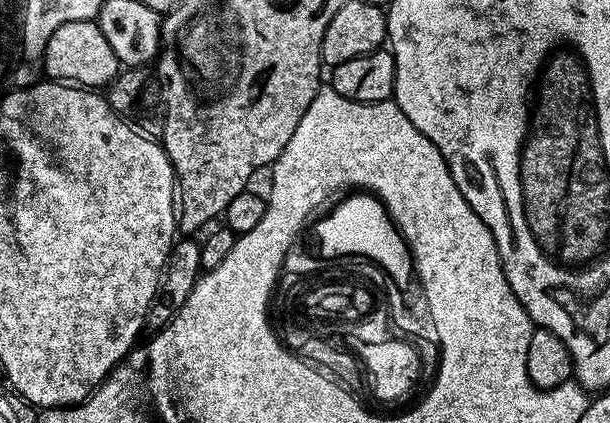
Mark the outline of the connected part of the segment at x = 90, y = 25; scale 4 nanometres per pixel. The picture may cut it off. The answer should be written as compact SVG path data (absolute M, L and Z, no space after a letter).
M82 20L65 22L65 26L49 38L43 55L43 70L52 81L70 82L87 90L103 90L119 75L121 65L117 54L113 54L113 46L105 42L105 34L101 34L98 23Z

